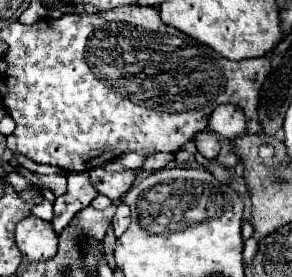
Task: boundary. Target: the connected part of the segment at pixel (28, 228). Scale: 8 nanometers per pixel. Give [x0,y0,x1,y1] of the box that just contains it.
[16,215,58,261]

